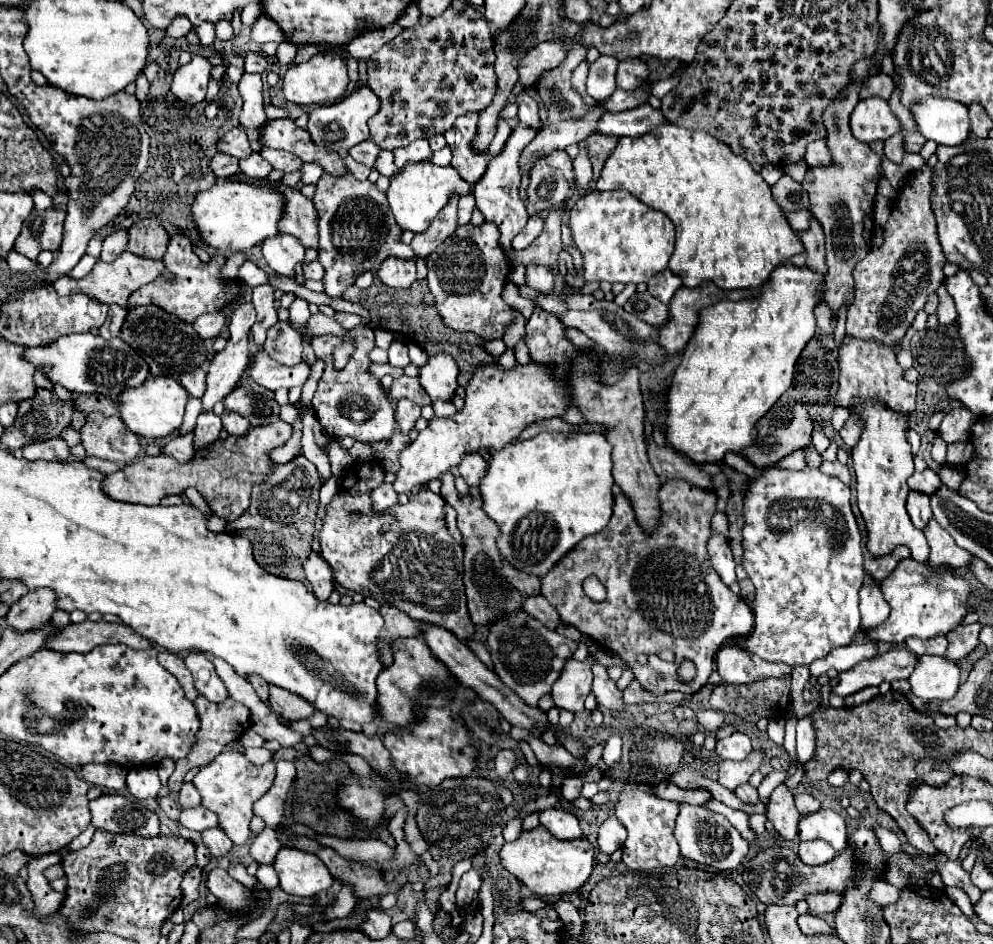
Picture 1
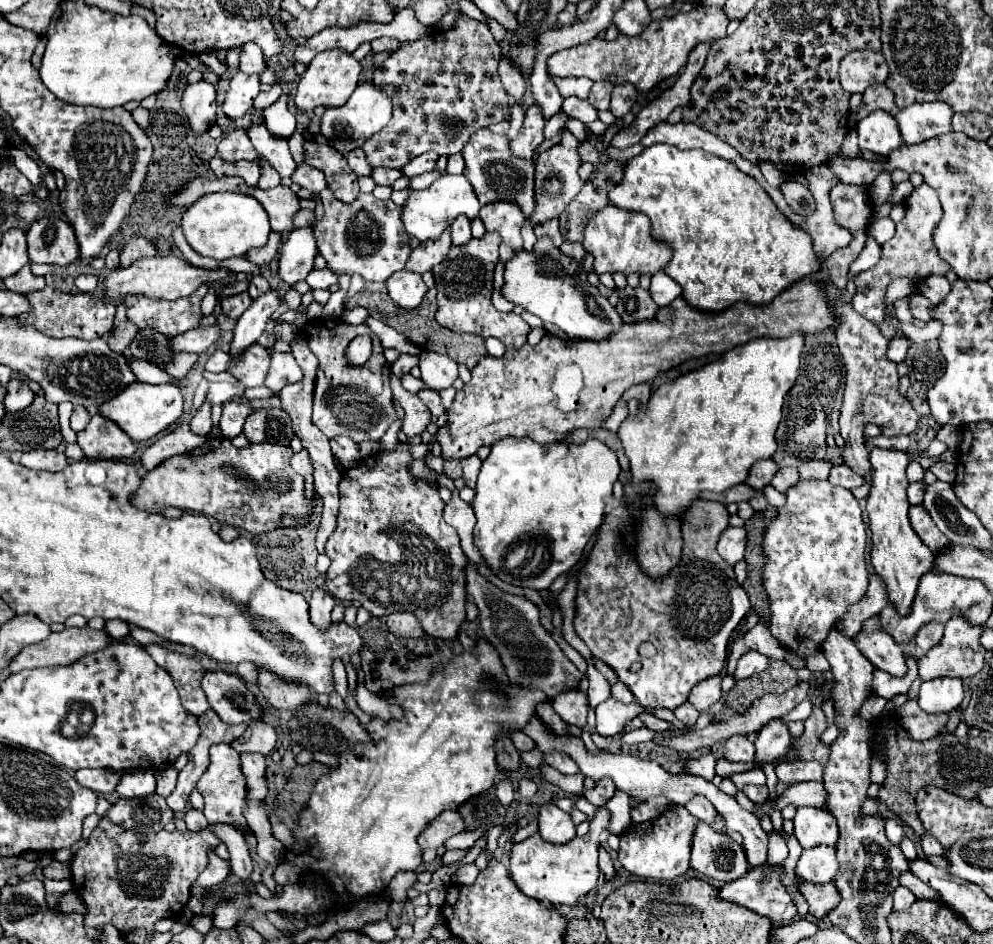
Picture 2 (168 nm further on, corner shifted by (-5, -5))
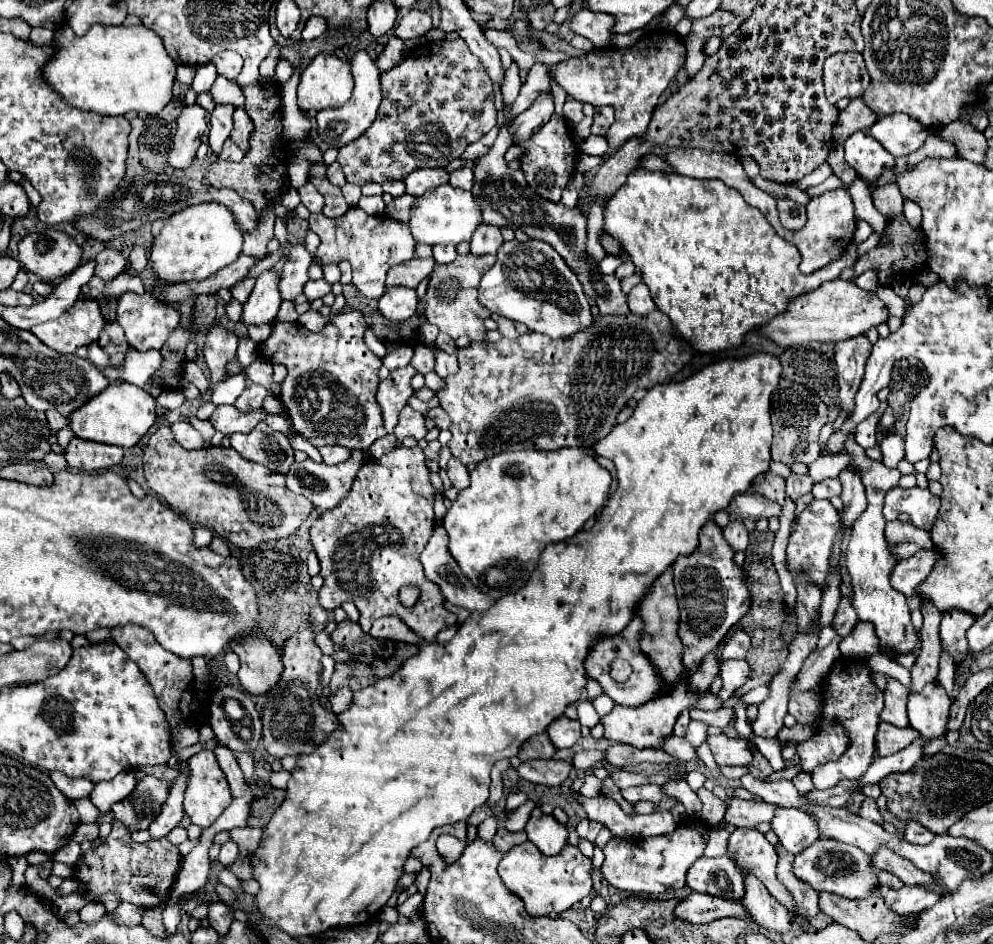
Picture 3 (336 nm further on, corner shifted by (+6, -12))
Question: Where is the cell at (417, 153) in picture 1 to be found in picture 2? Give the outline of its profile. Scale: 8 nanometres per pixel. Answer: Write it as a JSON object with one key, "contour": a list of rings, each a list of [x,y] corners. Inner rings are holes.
{"contour":[[[426,152],[414,160],[410,160],[406,164],[406,170],[404,176],[418,176],[418,174],[426,174],[426,172],[434,172],[436,170],[436,160],[438,160],[438,154],[434,152]]]}

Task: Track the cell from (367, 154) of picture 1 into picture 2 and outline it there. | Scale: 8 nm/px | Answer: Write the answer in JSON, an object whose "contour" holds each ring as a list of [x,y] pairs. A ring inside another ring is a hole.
{"contour":[[[362,148],[348,152],[346,160],[348,160],[350,170],[352,170],[356,176],[370,176],[370,174],[372,174],[372,166],[366,162],[366,156],[362,154]]]}

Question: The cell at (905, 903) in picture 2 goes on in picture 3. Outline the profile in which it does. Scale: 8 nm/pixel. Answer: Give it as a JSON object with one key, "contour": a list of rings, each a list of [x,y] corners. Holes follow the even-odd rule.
{"contour":[[[903,885],[897,891],[885,889],[883,899],[885,899],[885,905],[891,907],[895,913],[907,915],[907,913],[921,913],[921,909],[931,909],[931,905],[939,901],[939,895],[927,887]]]}

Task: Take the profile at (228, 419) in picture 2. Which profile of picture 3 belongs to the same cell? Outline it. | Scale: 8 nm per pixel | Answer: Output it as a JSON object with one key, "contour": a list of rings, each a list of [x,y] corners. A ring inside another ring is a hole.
{"contour":[[[217,405],[217,409],[211,413],[211,423],[217,431],[229,437],[231,433],[249,433],[265,417],[267,417],[265,409],[239,413],[239,409],[235,409],[233,405]]]}

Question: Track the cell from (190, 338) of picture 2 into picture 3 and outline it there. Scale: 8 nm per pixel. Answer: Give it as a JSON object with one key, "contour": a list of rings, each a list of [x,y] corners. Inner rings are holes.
{"contour":[[[129,349],[127,359],[123,365],[119,365],[117,373],[115,369],[103,369],[103,375],[109,377],[109,381],[129,381],[139,387],[143,387],[153,373],[159,371],[159,365],[163,363],[163,355],[157,349],[149,349],[147,353]]]}

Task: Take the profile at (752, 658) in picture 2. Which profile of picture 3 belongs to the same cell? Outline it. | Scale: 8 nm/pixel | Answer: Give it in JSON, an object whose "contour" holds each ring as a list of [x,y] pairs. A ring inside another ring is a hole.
{"contour":[[[727,659],[721,661],[721,679],[723,679],[723,687],[719,691],[721,701],[727,701],[735,689],[739,689],[747,677],[749,677],[749,665],[743,659]]]}

